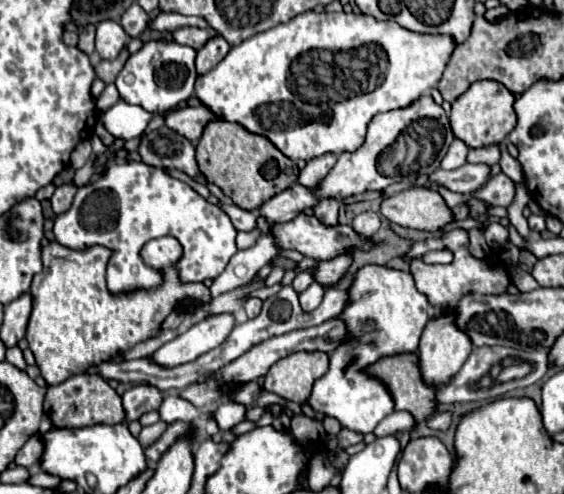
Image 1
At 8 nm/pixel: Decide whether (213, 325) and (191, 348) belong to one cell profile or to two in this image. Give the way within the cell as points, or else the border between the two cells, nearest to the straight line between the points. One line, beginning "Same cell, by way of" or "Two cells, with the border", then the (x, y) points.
Same cell, by way of (210, 337)

